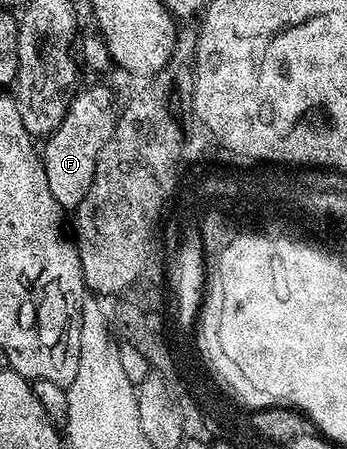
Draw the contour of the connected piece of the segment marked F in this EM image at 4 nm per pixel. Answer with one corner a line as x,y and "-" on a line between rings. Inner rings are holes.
90,85
85,91
77,90
71,96
62,125
58,125
58,129
47,136
45,143
48,144
42,147
46,181
50,184
50,193
54,193
54,201
58,201
62,209
74,209
82,197
86,197
94,181
94,169
102,153
102,145
110,141
108,133
111,127
111,99
107,91
100,90
97,85

